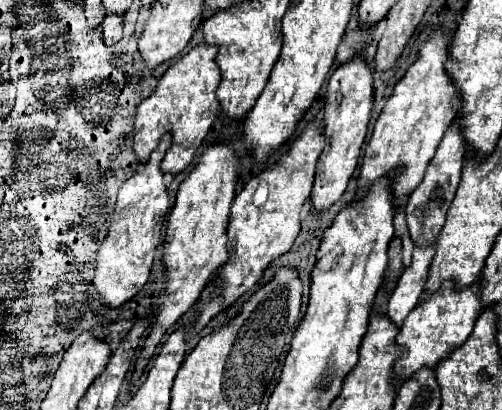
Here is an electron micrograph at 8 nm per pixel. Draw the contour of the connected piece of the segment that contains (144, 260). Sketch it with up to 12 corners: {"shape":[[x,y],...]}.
{"shape":[[160,160],[118,190],[92,280],[124,304],[150,276],[170,196]]}

